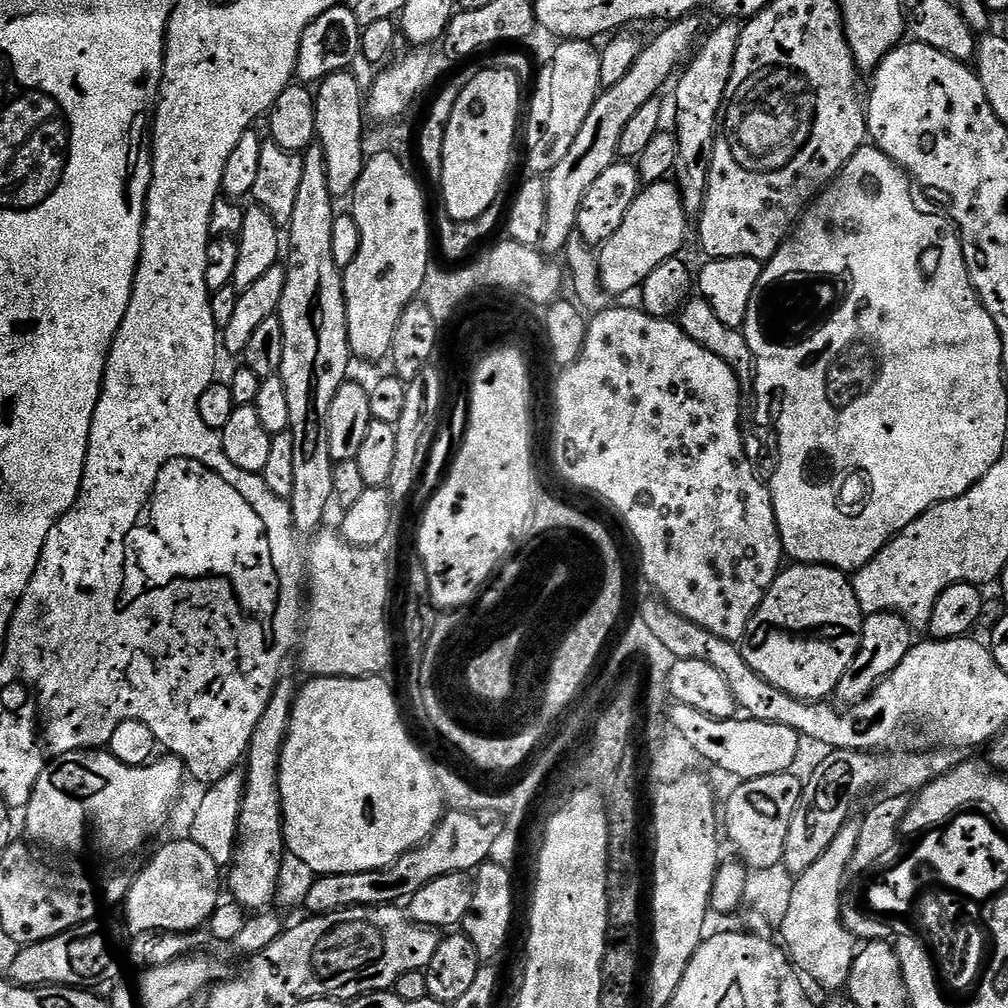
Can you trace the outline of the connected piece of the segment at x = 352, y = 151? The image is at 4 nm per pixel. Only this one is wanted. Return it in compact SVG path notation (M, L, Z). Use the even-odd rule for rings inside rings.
M351 71L336 72L319 81L316 97L316 140L326 162L326 182L334 198L351 197L364 169L364 124L366 125L366 92L360 89Z

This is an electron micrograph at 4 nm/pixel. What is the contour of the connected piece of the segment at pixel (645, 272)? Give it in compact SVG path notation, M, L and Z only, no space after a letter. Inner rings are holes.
M671 179L660 180L657 184L641 187L630 210L626 210L626 218L622 218L622 226L618 226L618 230L614 230L612 237L598 248L600 280L606 293L617 296L617 294L626 294L633 289L635 291L662 262L679 257L683 253L684 239L688 236L688 220L690 220L690 213L684 209L680 189Z

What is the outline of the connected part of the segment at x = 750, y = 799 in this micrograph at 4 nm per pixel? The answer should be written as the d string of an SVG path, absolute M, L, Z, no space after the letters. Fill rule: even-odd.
M791 771L770 774L766 778L745 780L735 785L737 788L722 804L722 828L726 840L736 847L741 861L749 869L766 870L781 863L784 858L786 838L790 834L790 822L800 805L800 795L804 784Z

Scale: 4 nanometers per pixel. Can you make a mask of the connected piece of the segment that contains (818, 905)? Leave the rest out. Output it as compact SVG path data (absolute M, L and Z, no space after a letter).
M859 819L847 820L842 826L842 830L838 830L838 834L834 834L834 842L830 842L830 846L826 846L826 850L820 855L818 862L814 862L805 872L801 872L795 877L796 885L794 894L790 897L790 910L786 910L786 918L778 926L781 936L779 939L788 953L789 960L809 981L812 979L818 987L825 988L828 992L834 991L835 988L843 989L847 985L858 951L858 941L852 935L852 931L844 925L844 919L840 913L842 907L840 895L844 892L844 878L846 879L849 875L850 858L854 858L854 846L858 846L859 829Z

